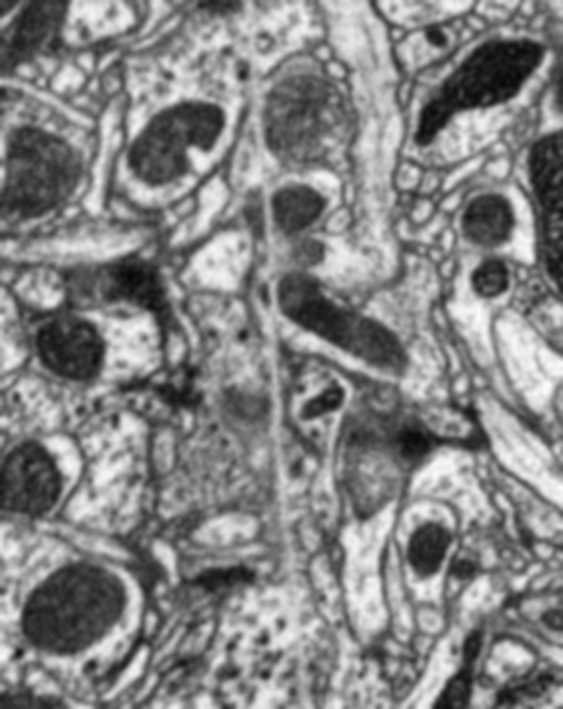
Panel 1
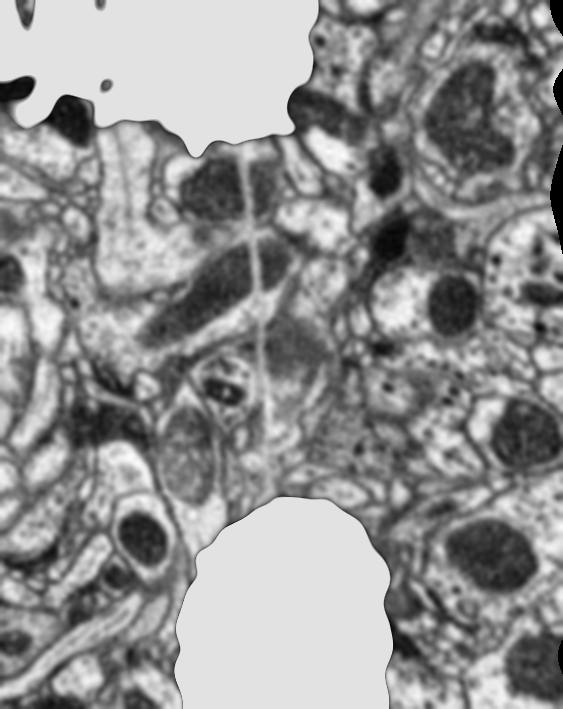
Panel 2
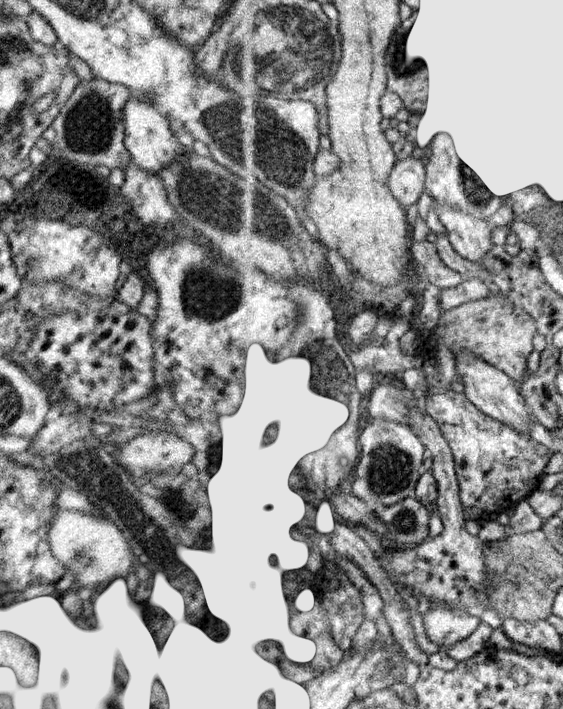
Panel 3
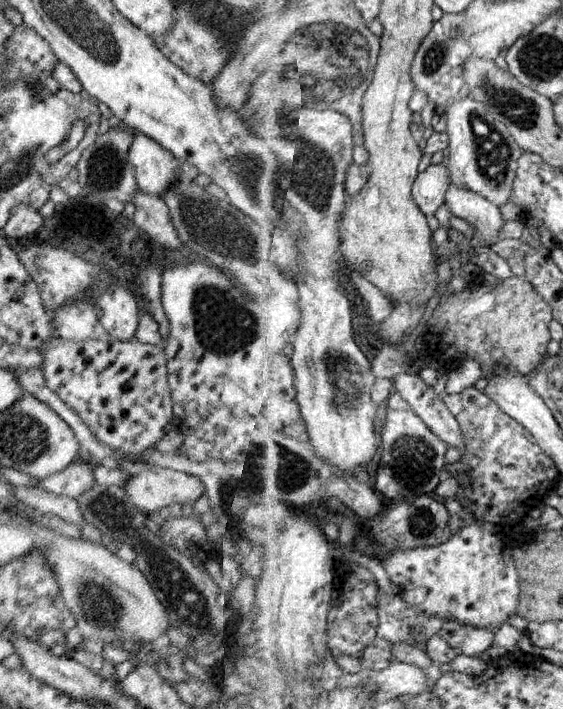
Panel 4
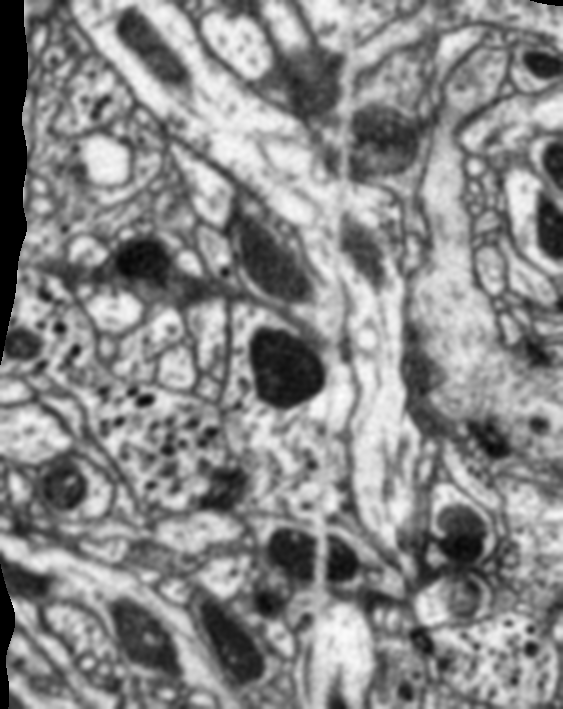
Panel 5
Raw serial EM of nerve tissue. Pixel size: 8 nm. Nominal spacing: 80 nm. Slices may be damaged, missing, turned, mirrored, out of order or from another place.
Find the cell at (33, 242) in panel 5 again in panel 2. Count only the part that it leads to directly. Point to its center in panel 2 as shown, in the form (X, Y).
(470, 108)

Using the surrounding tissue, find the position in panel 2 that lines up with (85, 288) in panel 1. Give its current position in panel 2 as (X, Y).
(425, 249)

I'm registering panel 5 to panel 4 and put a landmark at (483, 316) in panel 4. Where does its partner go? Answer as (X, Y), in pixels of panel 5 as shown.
(543, 402)

